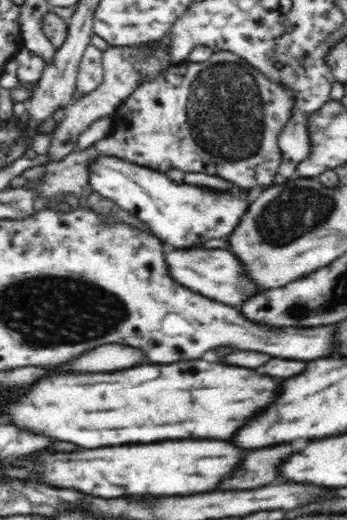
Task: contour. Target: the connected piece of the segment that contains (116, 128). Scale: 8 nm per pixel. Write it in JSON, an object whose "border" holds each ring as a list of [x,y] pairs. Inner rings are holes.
{"border":[[[228,51],[212,52],[203,62],[189,59],[164,68],[154,79],[142,82],[126,98],[126,101],[111,117],[111,133],[88,148],[76,150],[61,160],[30,167],[21,176],[38,183],[36,198],[79,197],[89,188],[88,165],[100,157],[109,155],[130,163],[149,167],[165,173],[170,168],[184,172],[205,173],[231,181],[242,190],[254,189],[257,185],[272,185],[279,171],[281,149],[277,139],[286,122],[292,117],[293,94],[281,83],[270,81],[242,57]]]}

